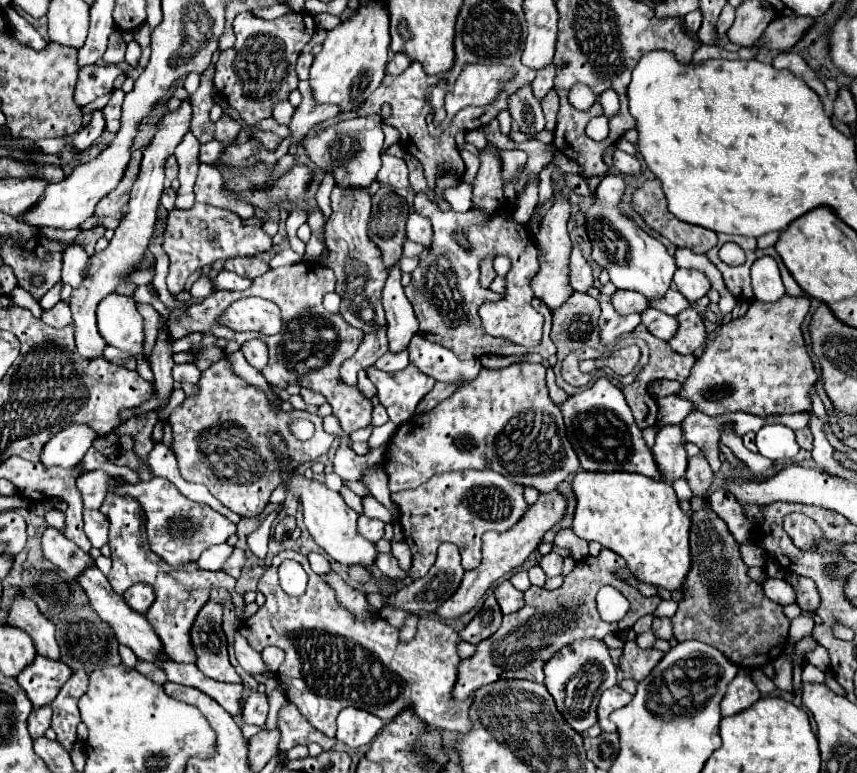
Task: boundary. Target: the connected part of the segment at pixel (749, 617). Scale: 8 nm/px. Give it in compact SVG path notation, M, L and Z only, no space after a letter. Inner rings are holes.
M707 508L699 510L699 512L693 512L691 520L693 520L693 524L691 524L691 556L693 556L693 566L691 566L689 578L685 582L685 588L687 588L685 596L679 602L677 614L671 618L675 640L683 642L683 640L689 640L693 636L693 638L697 638L697 640L701 640L705 644L715 646L723 654L727 654L727 658L733 660L733 664L739 666L739 668L755 670L755 668L761 668L765 664L775 662L783 654L783 648L787 644L789 622L791 620L783 614L783 608L779 604L775 604L775 602L765 598L761 584L753 582L747 576L747 566L745 566L745 562L739 556L739 544L735 542L731 532L727 530L727 524L713 510L707 510ZM687 618L697 620L701 630L693 630L695 634L691 630L683 630L683 622Z

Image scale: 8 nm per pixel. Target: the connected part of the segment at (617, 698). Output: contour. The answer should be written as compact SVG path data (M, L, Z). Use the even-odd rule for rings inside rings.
M613 686L609 690L603 692L601 702L599 702L599 726L603 728L603 732L615 732L615 724L609 720L609 714L617 708L623 708L625 704L629 704L633 696L629 692L625 692L621 686Z

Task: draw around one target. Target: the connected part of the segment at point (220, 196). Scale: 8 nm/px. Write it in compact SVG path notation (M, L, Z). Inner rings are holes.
M207 164L199 166L199 176L195 182L195 200L219 208L227 208L231 212L237 212L239 216L251 216L249 204L241 204L241 200L233 198L233 194L225 194L223 176L215 166L207 166Z

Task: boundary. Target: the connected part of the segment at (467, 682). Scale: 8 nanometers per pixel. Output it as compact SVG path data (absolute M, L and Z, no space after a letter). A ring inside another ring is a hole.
M605 548L599 558L587 556L585 560L577 562L575 570L563 580L561 588L557 588L553 592L547 592L539 586L527 588L525 590L525 606L515 614L503 616L501 628L491 638L477 644L477 654L473 658L461 662L459 678L457 678L457 684L455 684L455 690L453 690L455 698L457 700L467 698L479 686L497 682L501 678L523 678L523 680L543 682L545 662L549 662L549 658L553 654L557 654L563 646L569 646L569 642L581 640L581 638L603 640L605 634L627 632L627 630L633 628L633 624L641 616L653 614L653 610L659 606L661 598L657 598L657 596L645 598L635 588L631 588L619 576L621 566L623 566L621 556L617 556L615 552ZM605 584L611 584L621 594L625 594L625 598L631 604L627 616L621 622L609 624L609 622L603 622L599 618L597 606L595 606L595 596L597 596L597 590Z

